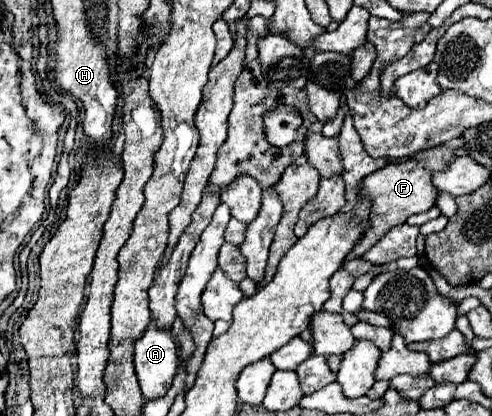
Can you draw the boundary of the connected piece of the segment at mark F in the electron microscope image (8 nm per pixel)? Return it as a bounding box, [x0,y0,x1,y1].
[347,145,457,261]

